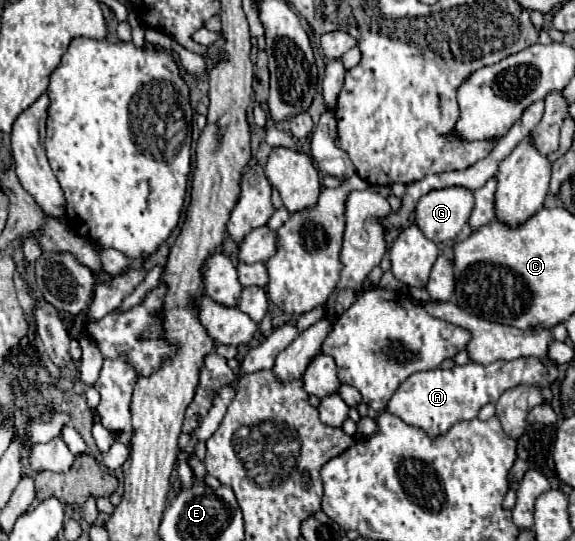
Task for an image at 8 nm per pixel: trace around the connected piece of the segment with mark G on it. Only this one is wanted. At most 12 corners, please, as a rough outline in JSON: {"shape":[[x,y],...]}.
{"shape":[[463,188],[425,194],[415,224],[435,244],[453,240],[473,210]]}

